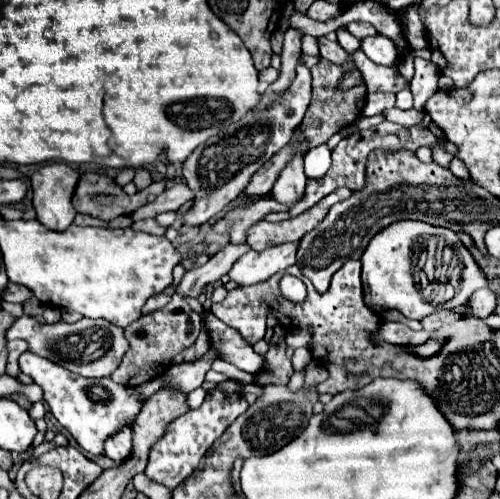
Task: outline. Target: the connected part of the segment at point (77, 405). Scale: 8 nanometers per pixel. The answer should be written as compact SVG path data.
M28 351L20 355L20 371L30 375L34 383L44 389L44 401L50 405L52 415L62 427L70 431L76 443L92 455L106 455L104 441L116 435L116 431L120 431L122 427L130 427L142 409L142 399L134 389L126 385L116 385L110 377L92 381L68 373L68 369L60 369L60 365L52 365L52 361L36 357Z

